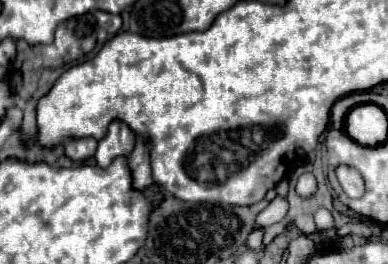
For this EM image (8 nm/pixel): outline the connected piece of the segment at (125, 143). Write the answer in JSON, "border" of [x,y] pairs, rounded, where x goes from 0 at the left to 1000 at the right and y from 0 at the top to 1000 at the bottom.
{"border":[[[294,455],[278,477],[273,515],[253,538],[253,568],[242,583],[247,621],[258,636],[273,636],[294,598],[304,591],[335,591],[351,538],[351,508],[320,470],[314,455]]]}

